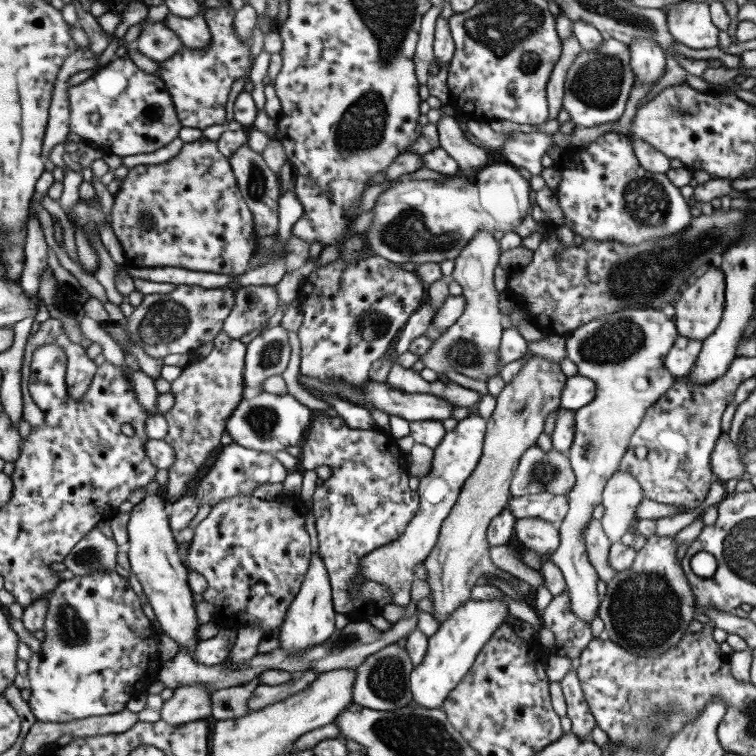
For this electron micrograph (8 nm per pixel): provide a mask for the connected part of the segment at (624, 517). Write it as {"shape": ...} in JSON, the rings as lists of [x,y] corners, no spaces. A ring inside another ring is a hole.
{"shape":[[[616,471],[607,480],[601,502],[605,513],[600,524],[611,543],[634,531],[638,519],[635,510],[643,498],[641,484],[632,473]]]}

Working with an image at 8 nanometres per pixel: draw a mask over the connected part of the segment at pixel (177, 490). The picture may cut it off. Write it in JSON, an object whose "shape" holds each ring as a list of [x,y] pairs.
{"shape":[[[220,331],[213,342],[212,351],[206,357],[202,357],[198,362],[189,363],[184,367],[180,376],[174,382],[171,382],[170,393],[174,395],[174,406],[162,414],[168,421],[168,432],[163,439],[175,452],[174,462],[168,469],[169,481],[163,487],[164,491],[162,491],[166,502],[178,500],[182,497],[182,494],[186,494],[190,486],[194,486],[197,478],[220,451],[222,435],[227,432],[226,421],[238,406],[238,403],[244,399],[247,344],[242,343],[240,339],[228,336],[224,331]]]}

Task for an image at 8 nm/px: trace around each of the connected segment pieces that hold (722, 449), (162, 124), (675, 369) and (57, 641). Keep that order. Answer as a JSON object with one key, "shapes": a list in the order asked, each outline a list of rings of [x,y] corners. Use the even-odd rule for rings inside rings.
{"shapes":[[[[722,433],[716,441],[710,455],[711,471],[722,481],[740,478],[746,473],[737,446],[731,441],[729,433]]],[[[127,55],[98,69],[79,85],[69,87],[66,97],[70,101],[70,133],[123,158],[165,147],[179,138],[183,128],[163,80],[144,73]]],[[[679,336],[665,356],[665,367],[676,377],[685,377],[700,354],[703,341]]],[[[99,570],[94,574],[86,576],[75,576],[72,579],[63,579],[56,586],[48,598],[47,616],[44,626],[44,642],[40,646],[40,651],[34,653],[28,661],[28,678],[27,685],[31,688],[30,699],[27,702],[30,705],[35,720],[39,722],[70,723],[74,720],[80,720],[89,716],[107,715],[122,712],[126,709],[126,703],[132,698],[136,690],[145,690],[154,681],[161,669],[162,662],[157,656],[158,651],[158,632],[151,622],[145,616],[141,602],[136,593],[132,591],[128,579],[122,577],[114,570]]]]}

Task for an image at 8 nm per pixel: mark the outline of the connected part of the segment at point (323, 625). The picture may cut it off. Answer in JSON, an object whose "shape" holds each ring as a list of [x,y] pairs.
{"shape":[[[319,553],[311,555],[310,564],[302,581],[301,588],[290,604],[284,623],[275,638],[280,642],[280,648],[288,654],[302,654],[304,650],[312,646],[320,646],[326,642],[335,632],[335,616],[337,612],[333,608],[331,582],[329,581],[326,565],[322,562]]]}

